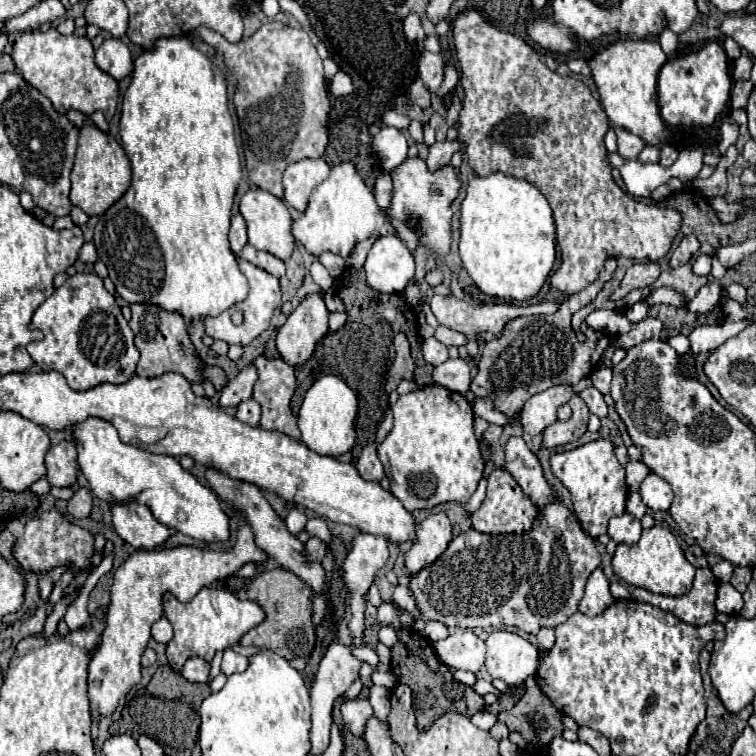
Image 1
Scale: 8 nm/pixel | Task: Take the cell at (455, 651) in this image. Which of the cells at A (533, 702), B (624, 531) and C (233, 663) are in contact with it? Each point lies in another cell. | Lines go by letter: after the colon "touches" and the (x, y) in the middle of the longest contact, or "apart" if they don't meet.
A: apart
B: apart
C: apart

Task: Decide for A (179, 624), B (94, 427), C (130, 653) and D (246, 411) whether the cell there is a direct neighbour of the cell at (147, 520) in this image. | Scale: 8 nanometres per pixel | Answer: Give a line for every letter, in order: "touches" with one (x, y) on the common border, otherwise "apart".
A: apart
B: touches (148, 509)
C: touches (150, 549)
D: apart

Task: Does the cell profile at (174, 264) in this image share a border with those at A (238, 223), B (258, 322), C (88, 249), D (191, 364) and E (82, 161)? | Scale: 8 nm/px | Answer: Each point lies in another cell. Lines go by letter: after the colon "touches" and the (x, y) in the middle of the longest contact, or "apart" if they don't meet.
A: touches (229, 239)
B: touches (245, 278)
C: touches (96, 250)
D: touches (163, 310)
E: touches (130, 180)

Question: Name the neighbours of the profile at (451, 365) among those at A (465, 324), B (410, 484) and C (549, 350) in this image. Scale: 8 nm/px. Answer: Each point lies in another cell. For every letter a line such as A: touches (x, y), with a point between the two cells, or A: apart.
A: apart
B: touches (449, 389)
C: touches (471, 380)

